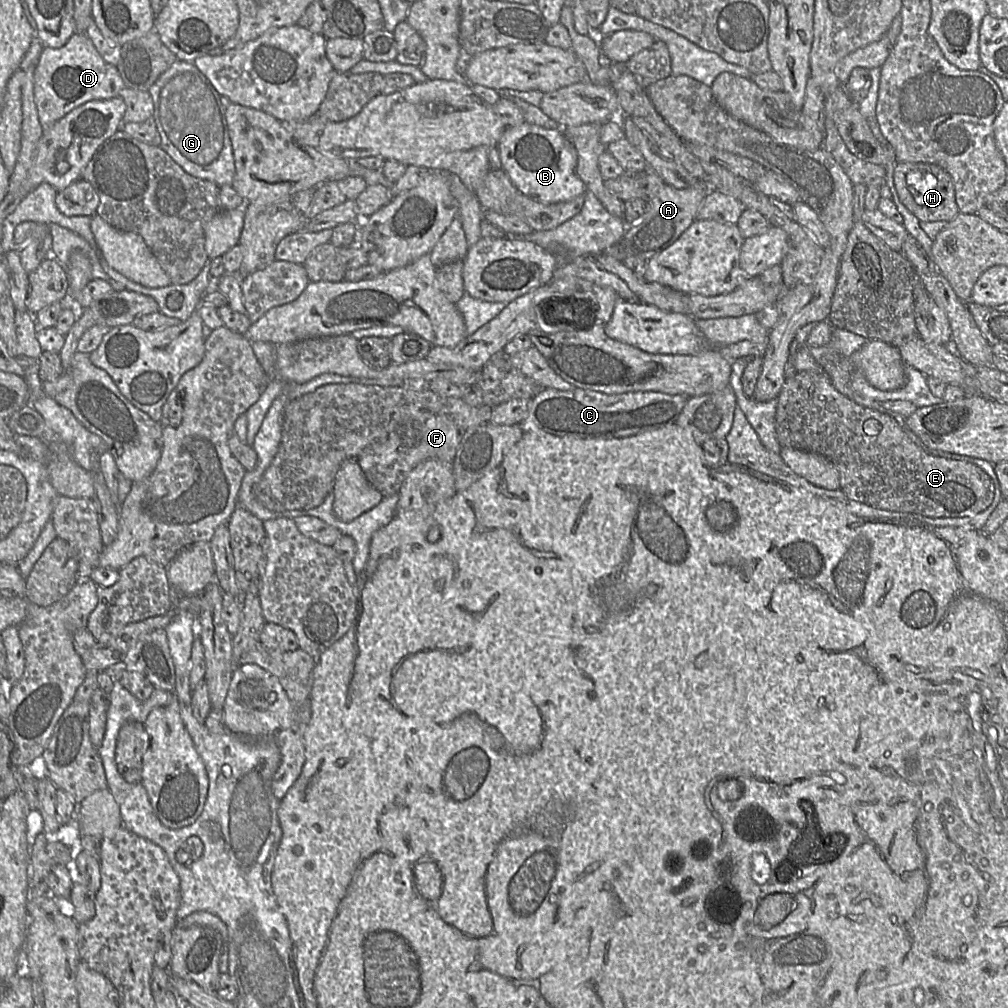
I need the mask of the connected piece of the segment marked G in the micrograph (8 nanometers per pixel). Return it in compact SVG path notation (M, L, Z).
M181 60L174 62L148 92L154 104L153 120L161 137L159 147L191 176L210 181L219 187L231 186L235 175L235 162L226 121L229 101L216 91L195 65Z

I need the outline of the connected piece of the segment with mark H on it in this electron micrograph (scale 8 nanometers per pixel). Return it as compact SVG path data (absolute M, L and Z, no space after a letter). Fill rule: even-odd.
M897 163L893 181L900 201L921 222L952 221L959 213L955 188L950 174L942 167L930 163Z

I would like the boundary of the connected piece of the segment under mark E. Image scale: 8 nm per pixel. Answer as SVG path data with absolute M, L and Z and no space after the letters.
M824 371L796 372L786 379L777 397L775 429L781 447L826 457L839 470L840 489L850 499L877 509L933 518L970 517L986 510L994 499L992 479L983 469L971 462L927 453L910 440L891 416L864 407L839 392Z

